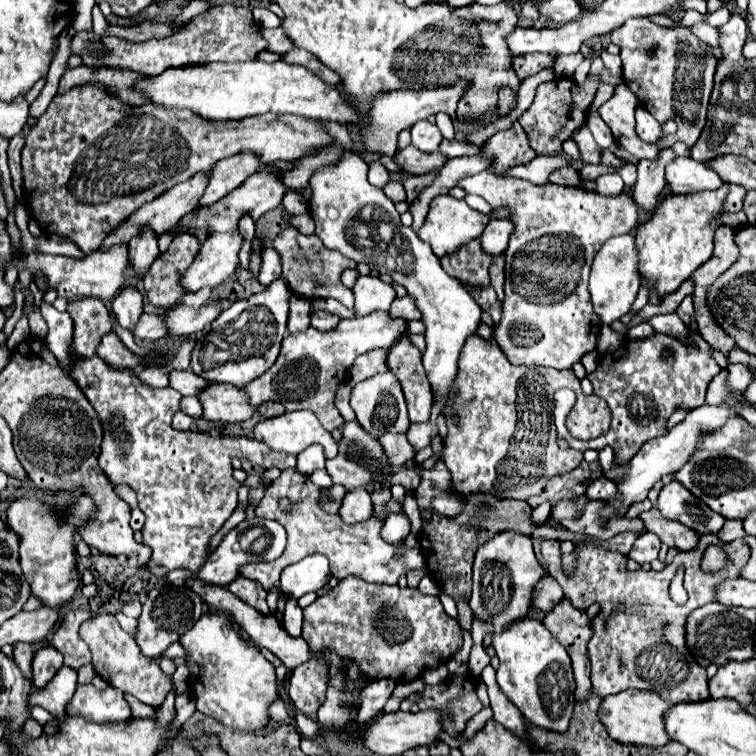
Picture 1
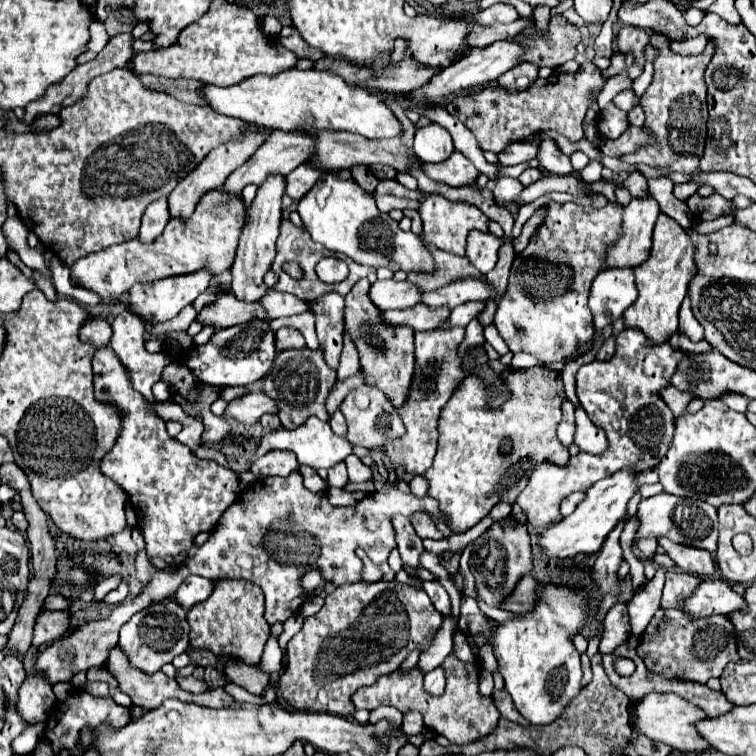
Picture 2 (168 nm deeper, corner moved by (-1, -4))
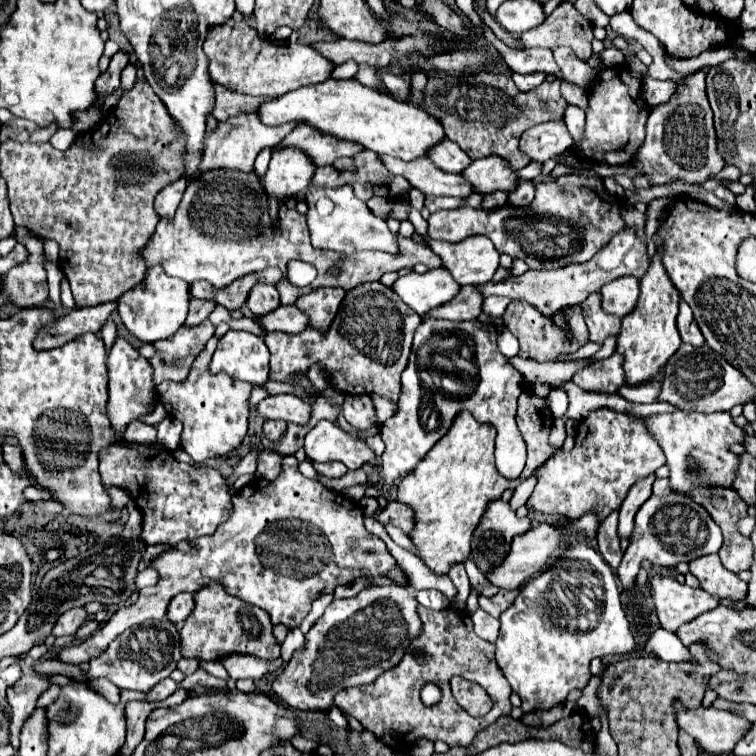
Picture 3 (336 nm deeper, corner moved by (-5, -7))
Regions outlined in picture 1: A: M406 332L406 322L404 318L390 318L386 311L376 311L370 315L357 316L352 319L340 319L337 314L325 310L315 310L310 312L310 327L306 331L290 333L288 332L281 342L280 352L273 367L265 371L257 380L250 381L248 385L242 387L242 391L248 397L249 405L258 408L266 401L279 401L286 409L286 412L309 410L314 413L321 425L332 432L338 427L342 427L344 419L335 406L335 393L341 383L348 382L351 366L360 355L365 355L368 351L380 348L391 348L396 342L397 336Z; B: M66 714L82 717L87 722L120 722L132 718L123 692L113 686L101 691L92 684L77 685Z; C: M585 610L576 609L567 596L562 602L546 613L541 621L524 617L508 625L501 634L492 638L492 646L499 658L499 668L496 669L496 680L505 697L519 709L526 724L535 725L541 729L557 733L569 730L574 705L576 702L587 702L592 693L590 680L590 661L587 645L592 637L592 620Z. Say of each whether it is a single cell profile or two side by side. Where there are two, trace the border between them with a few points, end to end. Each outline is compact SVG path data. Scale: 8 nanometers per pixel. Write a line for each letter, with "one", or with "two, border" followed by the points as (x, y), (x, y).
A: two, border (340, 319), (329, 330), (321, 331), (313, 326), (310, 327)
B: one
C: two, border (541, 621), (564, 646), (568, 654), (575, 684), (574, 697), (576, 701)

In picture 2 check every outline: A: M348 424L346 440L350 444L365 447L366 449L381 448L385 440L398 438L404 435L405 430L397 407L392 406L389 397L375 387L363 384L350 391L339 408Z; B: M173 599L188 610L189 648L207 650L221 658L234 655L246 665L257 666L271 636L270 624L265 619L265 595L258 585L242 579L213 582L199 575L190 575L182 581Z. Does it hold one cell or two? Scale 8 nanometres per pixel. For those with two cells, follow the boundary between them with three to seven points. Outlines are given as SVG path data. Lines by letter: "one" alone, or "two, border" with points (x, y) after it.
A: one
B: two, border (213, 582), (211, 593), (188, 610)

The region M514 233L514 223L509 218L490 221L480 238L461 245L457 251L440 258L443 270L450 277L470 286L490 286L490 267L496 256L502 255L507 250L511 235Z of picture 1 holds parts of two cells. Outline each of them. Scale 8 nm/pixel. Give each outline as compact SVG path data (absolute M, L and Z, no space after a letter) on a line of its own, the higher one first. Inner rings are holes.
M509 218L490 221L480 235L481 247L490 256L499 256L507 250L514 223Z
M480 238L461 245L457 251L440 258L450 277L470 286L490 286L490 267L496 256L486 254Z

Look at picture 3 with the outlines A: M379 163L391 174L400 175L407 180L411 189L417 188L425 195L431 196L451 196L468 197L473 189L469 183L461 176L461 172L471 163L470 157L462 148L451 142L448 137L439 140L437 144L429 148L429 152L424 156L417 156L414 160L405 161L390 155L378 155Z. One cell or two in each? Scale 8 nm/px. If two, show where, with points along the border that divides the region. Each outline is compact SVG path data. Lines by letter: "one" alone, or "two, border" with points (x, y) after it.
A: two, border (425, 154), (444, 171), (460, 174)

